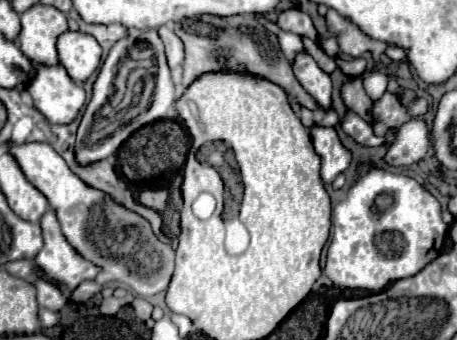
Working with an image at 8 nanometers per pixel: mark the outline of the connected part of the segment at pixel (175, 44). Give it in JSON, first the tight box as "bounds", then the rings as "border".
{"bounds":[157,26,183,68],"border":[[[159,26],[157,34],[165,44],[165,54],[167,54],[169,66],[175,68],[175,66],[183,64],[183,42],[177,38],[177,34],[173,34],[173,30],[169,30],[167,26]]]}

